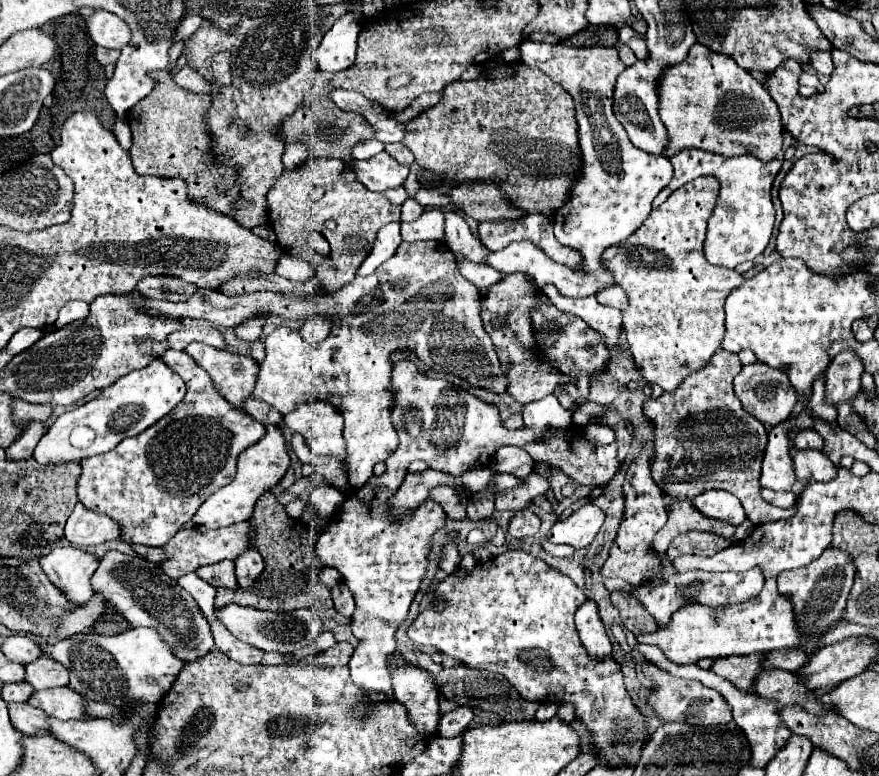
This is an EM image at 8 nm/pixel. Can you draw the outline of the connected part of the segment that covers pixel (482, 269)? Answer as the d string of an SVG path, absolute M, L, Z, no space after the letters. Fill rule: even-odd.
M461 260L461 262L459 262L459 270L461 270L461 274L463 274L469 282L473 282L477 288L489 288L489 286L497 284L497 282L503 278L503 274L497 272L495 268L491 268L491 266L487 266L487 264L469 262L469 260Z

